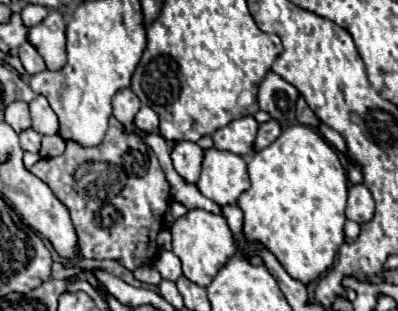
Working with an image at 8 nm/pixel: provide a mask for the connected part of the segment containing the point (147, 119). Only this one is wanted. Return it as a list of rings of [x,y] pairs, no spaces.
[[[142,106],[134,118],[134,126],[140,132],[158,132],[158,116],[154,114],[154,110],[150,110],[150,106]]]

